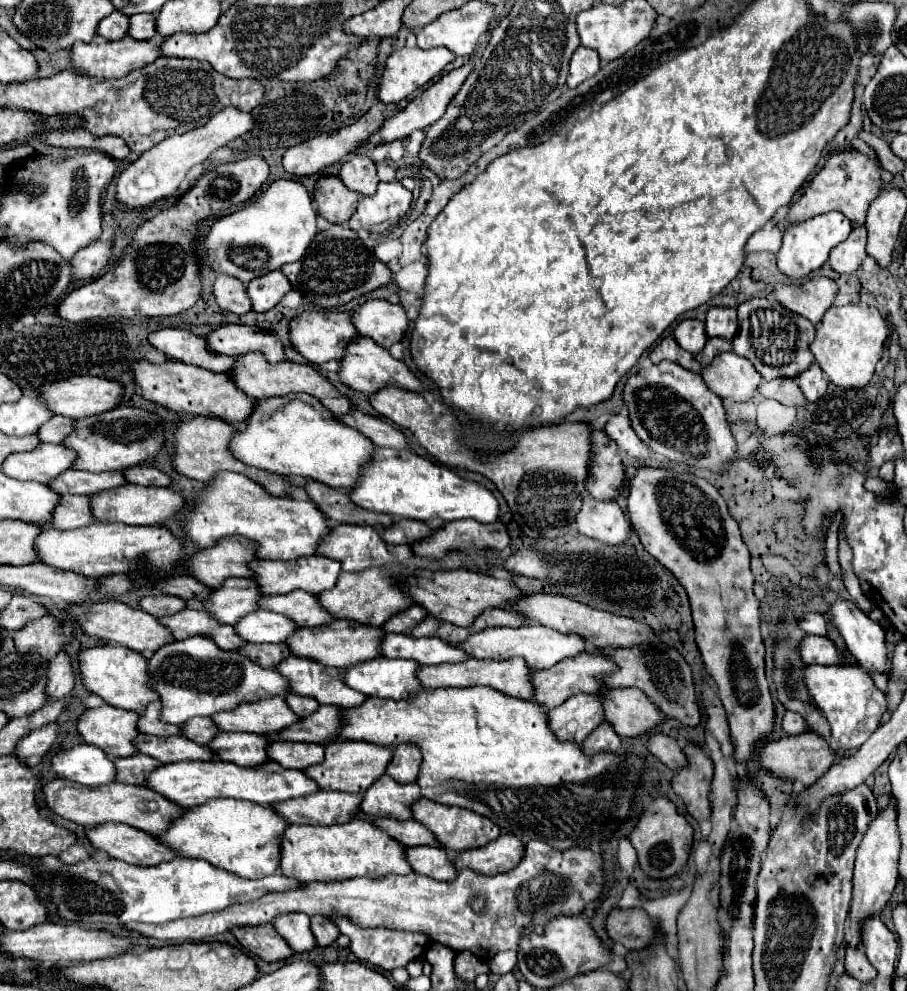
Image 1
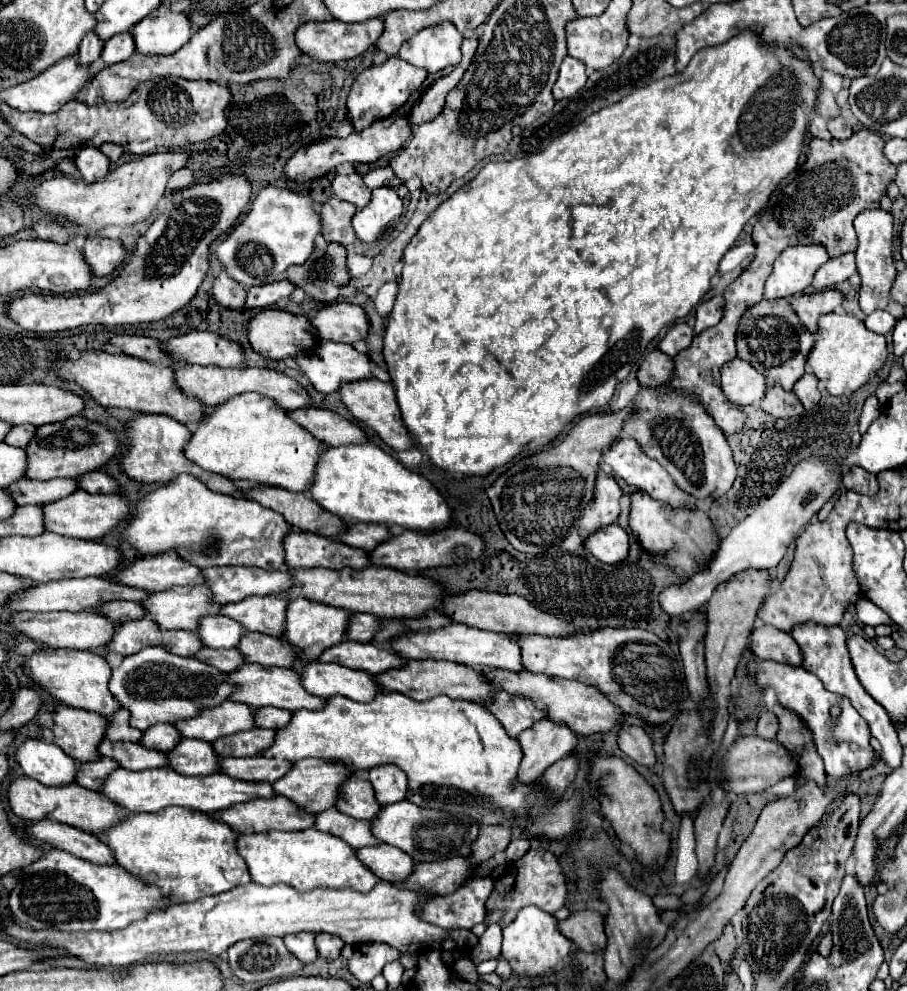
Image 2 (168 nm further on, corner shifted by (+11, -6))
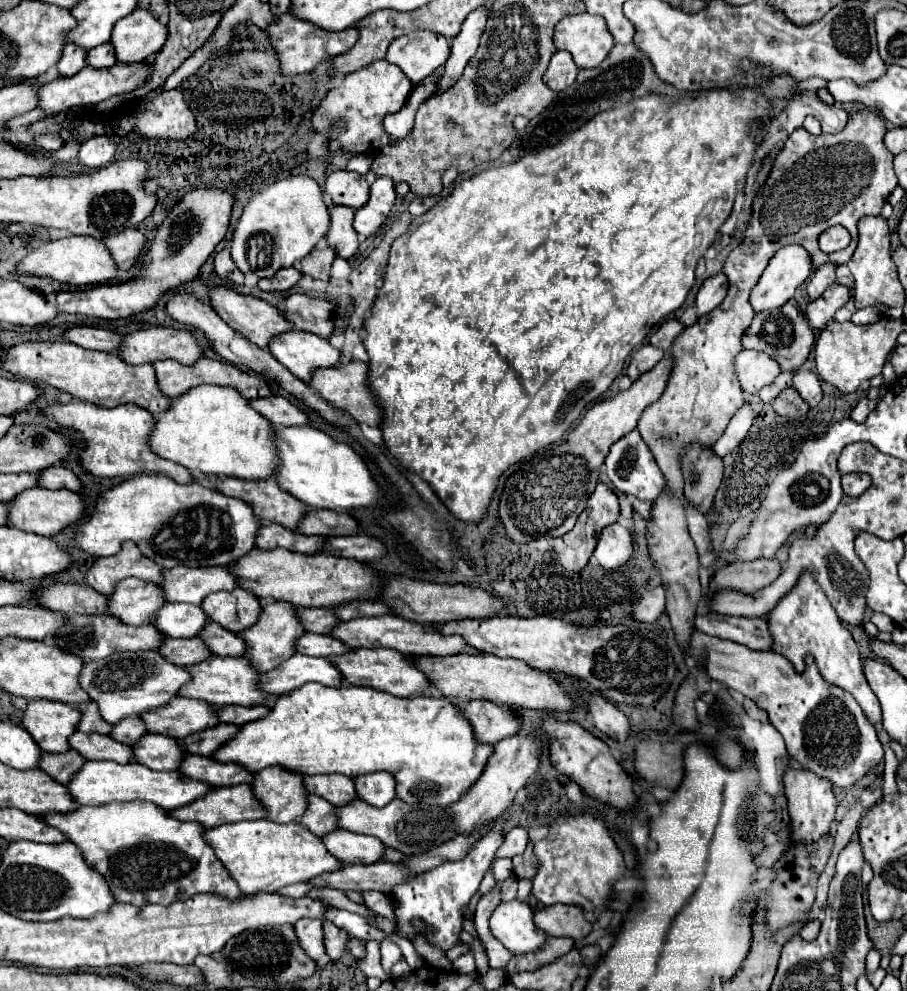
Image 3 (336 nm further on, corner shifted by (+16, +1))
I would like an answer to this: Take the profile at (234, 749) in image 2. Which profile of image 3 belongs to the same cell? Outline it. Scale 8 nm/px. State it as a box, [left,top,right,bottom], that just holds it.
[180,724,240,756]

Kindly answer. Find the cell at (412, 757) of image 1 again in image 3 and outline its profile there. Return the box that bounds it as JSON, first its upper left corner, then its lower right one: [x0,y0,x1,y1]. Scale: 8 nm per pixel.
[354,772,396,808]

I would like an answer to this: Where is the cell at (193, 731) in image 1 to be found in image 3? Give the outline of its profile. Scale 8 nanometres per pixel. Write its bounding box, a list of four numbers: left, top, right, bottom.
[108,716,146,746]

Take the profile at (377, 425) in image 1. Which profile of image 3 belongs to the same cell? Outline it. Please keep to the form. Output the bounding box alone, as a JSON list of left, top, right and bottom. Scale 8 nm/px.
[250,394,308,426]

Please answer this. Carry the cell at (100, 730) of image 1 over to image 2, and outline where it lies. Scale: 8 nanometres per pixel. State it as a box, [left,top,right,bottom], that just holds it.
[53,705,109,763]

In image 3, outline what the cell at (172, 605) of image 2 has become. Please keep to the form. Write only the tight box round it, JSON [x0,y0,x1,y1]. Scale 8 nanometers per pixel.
[108,578,164,626]

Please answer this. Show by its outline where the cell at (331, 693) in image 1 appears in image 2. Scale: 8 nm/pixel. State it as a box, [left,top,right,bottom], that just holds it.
[229,663,327,711]

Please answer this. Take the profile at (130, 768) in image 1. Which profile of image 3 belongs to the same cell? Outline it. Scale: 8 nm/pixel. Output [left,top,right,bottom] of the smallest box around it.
[40,750,86,784]

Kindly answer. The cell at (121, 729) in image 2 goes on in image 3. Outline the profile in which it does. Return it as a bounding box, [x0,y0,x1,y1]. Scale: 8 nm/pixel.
[76,702,112,734]

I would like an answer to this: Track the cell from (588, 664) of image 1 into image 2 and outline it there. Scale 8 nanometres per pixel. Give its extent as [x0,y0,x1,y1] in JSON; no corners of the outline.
[489,689,545,737]

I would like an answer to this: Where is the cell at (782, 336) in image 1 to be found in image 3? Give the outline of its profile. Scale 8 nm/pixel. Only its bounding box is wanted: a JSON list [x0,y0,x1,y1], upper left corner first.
[742,300,814,372]

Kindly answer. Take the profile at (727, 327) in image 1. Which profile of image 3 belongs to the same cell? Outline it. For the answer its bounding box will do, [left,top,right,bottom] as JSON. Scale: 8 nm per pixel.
[696,274,728,316]

